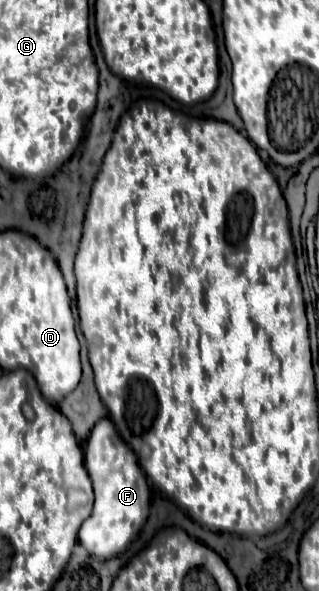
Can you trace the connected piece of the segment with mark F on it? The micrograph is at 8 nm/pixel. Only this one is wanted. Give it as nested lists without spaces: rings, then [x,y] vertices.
[[[102,417],[90,431],[84,449],[84,467],[92,479],[96,499],[92,515],[80,525],[78,539],[86,545],[88,553],[98,559],[116,557],[128,549],[130,541],[146,523],[150,501],[148,479],[138,465],[134,449],[122,441],[108,417]]]

